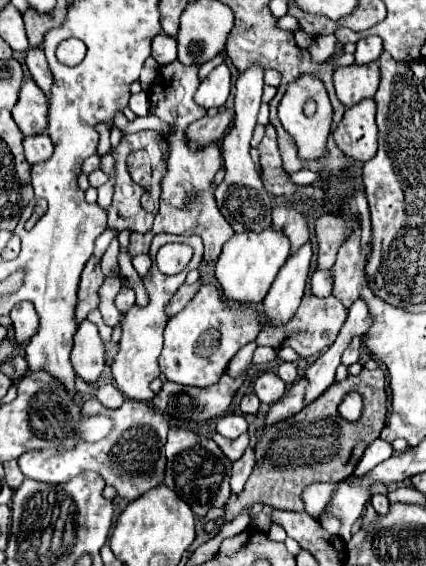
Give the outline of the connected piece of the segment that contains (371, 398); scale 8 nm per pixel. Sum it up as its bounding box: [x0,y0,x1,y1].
[218,367,388,525]

